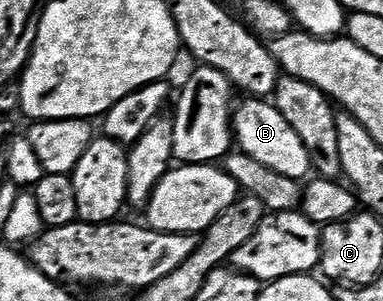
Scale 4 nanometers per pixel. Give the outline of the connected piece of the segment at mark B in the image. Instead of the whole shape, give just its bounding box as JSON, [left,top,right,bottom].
[233,99,312,182]

